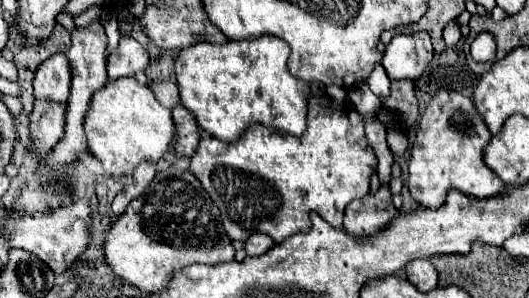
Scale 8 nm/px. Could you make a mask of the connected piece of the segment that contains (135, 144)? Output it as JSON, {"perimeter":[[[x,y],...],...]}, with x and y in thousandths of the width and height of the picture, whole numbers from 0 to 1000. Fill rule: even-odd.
{"perimeter":[[[234,258],[223,272],[204,272],[197,305],[181,312],[174,326],[174,359],[166,366],[163,406],[159,406],[163,460],[166,460],[166,493],[170,513],[193,547],[197,574],[216,594],[246,587],[265,547],[299,547],[306,520],[321,500],[329,473],[329,406],[325,406],[325,372],[302,352],[287,312],[284,292],[265,285],[253,258]]]}

